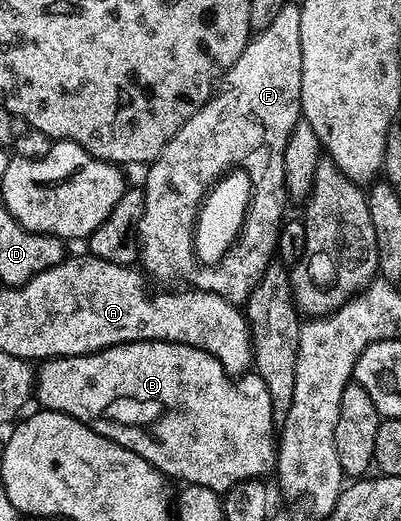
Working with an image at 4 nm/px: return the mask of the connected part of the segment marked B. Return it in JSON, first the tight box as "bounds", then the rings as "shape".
{"bounds":[34,341,276,495],"shape":[[[127,341],[124,345],[111,345],[105,349],[100,349],[97,353],[87,353],[84,357],[49,357],[39,362],[40,370],[37,368],[34,373],[34,397],[37,397],[41,402],[39,403],[45,409],[53,409],[55,413],[65,413],[74,419],[78,419],[83,425],[89,425],[92,430],[98,435],[102,435],[106,439],[110,439],[114,443],[118,443],[122,447],[126,447],[130,451],[134,451],[134,455],[142,455],[142,459],[146,459],[146,463],[150,463],[165,477],[175,479],[177,477],[180,483],[187,483],[190,485],[201,485],[202,487],[210,487],[221,495],[228,492],[228,488],[236,481],[247,479],[260,479],[265,475],[263,473],[271,474],[276,464],[276,449],[274,448],[274,422],[272,419],[272,408],[270,407],[270,391],[266,391],[266,383],[262,383],[262,379],[254,371],[249,371],[243,375],[237,376],[233,379],[229,373],[222,367],[222,363],[217,357],[212,357],[205,351],[205,349],[195,349],[189,345],[183,345],[177,341]]]}

